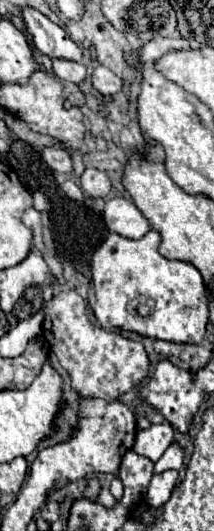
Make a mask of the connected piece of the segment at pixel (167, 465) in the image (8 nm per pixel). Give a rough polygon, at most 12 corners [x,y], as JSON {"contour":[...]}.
{"contour":[[171,444],[155,464],[155,474],[183,468],[183,450]]}

